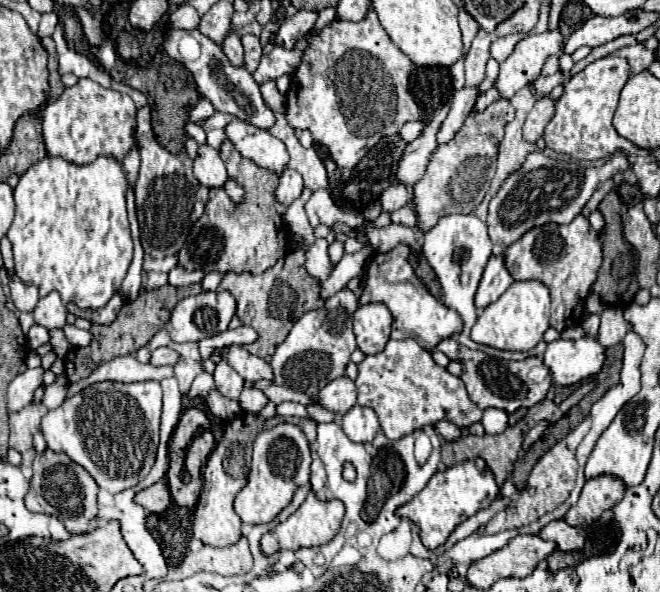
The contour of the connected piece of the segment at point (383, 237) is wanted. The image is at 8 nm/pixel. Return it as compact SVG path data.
M390 223L380 229L368 229L368 239L376 253L386 253L399 243L410 245L410 249L416 253L422 251L422 245L416 239L416 231L404 225L396 225L396 223Z

